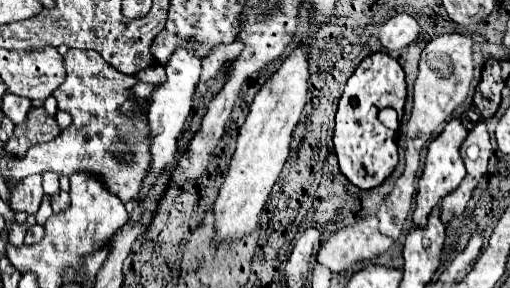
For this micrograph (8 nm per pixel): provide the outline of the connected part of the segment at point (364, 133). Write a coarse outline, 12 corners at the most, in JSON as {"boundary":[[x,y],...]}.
{"boundary":[[369,54],[345,84],[333,132],[339,168],[361,190],[397,166],[405,74]]}

